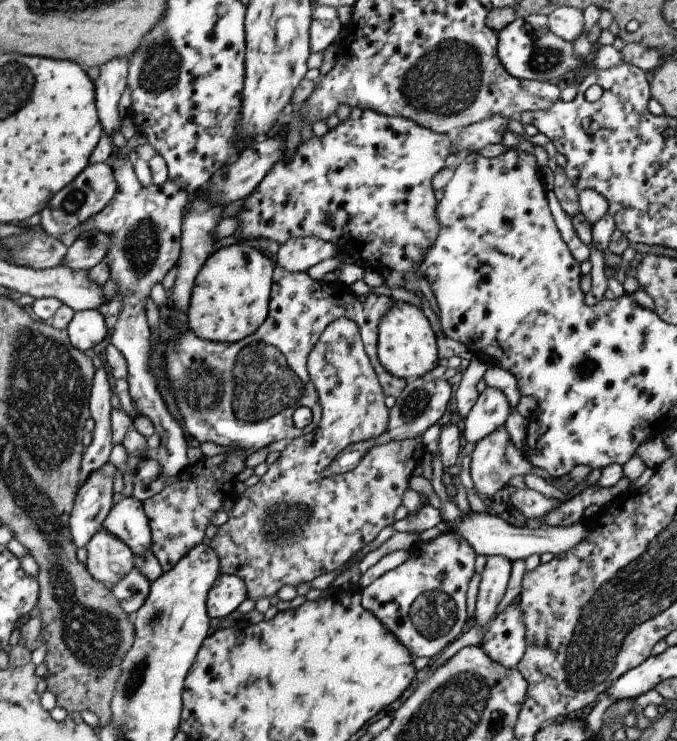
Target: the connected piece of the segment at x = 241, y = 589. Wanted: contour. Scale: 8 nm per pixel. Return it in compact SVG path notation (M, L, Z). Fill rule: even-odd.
M228 574L218 576L208 594L206 602L208 615L211 618L228 616L247 598L246 584L238 576Z

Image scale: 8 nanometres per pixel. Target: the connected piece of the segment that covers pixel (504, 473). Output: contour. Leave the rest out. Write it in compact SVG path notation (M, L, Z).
M505 426L496 430L476 444L476 449L470 458L470 475L474 481L474 492L481 497L494 497L501 489L504 489L512 476L523 475L532 470L532 466L526 461L522 450L515 448Z

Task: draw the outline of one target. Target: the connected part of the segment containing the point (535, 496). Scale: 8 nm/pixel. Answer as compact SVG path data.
M524 488L524 490L516 490L509 497L511 506L520 512L527 520L540 519L543 520L552 510L559 508L559 500L545 498L542 494Z

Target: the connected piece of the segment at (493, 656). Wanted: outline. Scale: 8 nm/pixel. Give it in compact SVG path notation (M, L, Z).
M519 602L506 606L496 616L480 647L491 660L505 668L513 668L520 663L526 651L526 626Z

